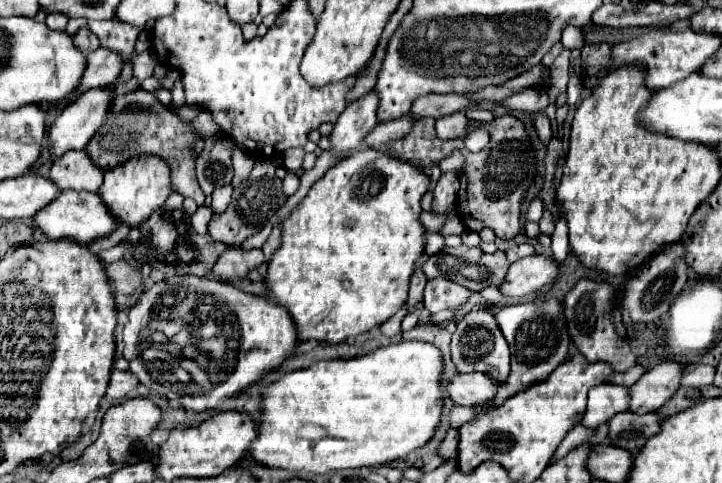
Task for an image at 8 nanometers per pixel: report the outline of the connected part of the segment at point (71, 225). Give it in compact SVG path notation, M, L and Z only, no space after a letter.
M62 191L54 201L50 201L40 213L34 217L34 227L40 229L48 239L72 239L80 245L86 245L98 237L108 237L118 229L118 221L108 213L106 205L94 193L76 193L76 191Z

